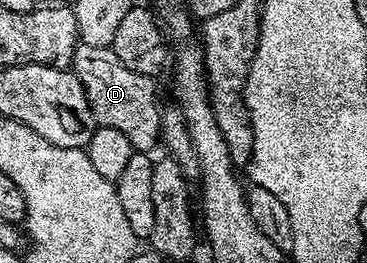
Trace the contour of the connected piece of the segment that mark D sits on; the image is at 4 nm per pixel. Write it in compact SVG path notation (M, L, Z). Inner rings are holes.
M79 44L74 49L72 69L88 96L98 126L124 132L138 152L150 152L154 145L159 145L163 107L158 106L159 83L155 79L140 76L140 72L132 72L132 68L127 68L109 46L92 48L92 44Z

